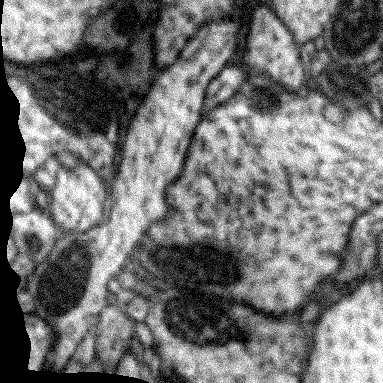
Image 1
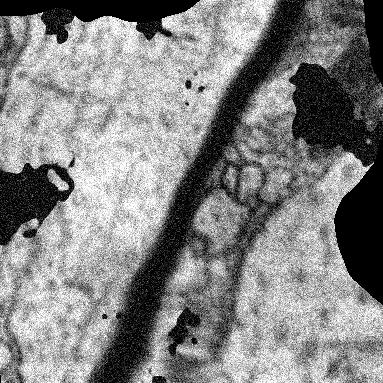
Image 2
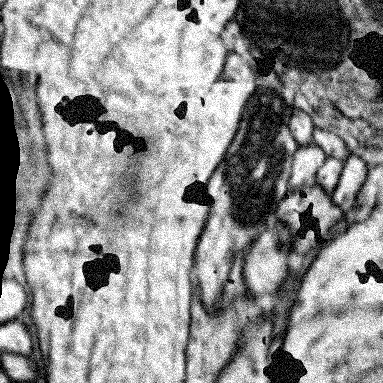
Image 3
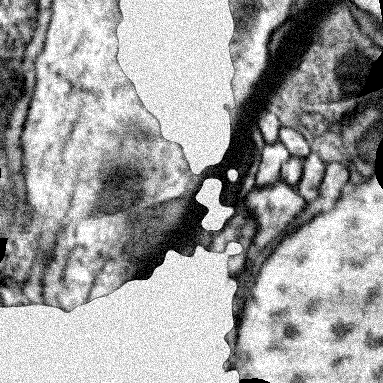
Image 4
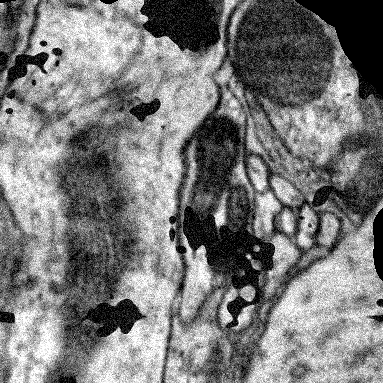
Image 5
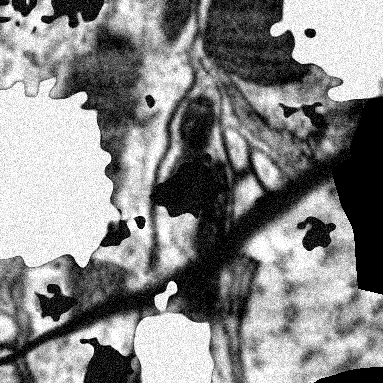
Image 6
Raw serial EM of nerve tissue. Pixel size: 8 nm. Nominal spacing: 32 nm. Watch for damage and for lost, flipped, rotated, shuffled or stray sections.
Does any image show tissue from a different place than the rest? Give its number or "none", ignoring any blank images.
1

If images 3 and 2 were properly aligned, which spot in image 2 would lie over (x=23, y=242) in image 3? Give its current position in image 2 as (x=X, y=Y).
(x=12, y=310)

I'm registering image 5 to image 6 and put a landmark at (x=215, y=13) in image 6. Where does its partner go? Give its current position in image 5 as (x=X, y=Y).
(x=245, y=30)

